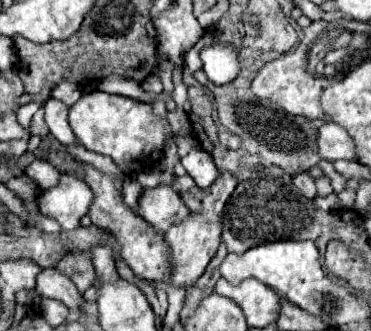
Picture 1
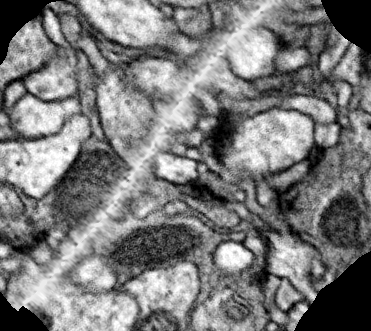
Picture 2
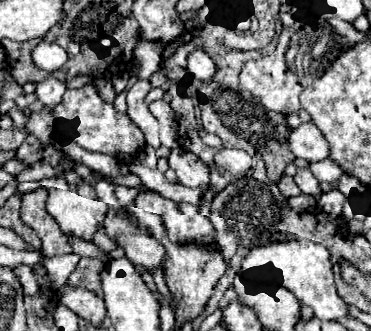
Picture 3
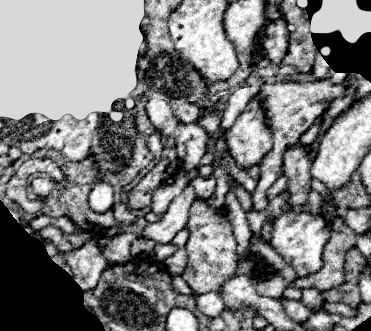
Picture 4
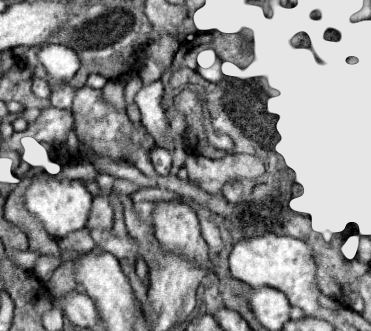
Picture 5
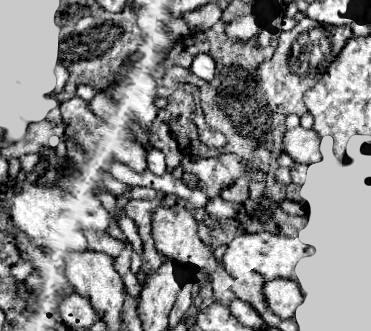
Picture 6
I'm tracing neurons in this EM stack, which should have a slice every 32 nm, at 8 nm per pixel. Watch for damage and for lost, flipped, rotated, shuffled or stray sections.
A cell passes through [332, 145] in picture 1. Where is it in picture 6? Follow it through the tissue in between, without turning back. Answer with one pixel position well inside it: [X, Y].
[305, 146]

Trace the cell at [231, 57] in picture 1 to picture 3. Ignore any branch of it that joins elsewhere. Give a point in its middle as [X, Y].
[200, 64]

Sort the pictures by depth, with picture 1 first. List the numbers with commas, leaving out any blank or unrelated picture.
1, 2, 3, 4, 5, 6

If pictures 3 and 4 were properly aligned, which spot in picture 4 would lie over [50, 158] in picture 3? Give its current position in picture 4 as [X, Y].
[262, 265]

